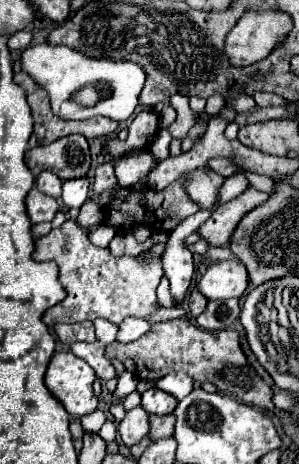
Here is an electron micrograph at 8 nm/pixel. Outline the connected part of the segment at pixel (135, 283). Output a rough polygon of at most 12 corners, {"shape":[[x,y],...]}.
{"shape":[[74,220],[36,238],[66,298],[42,322],[186,316],[156,308],[160,258],[146,266],[90,244]]}

